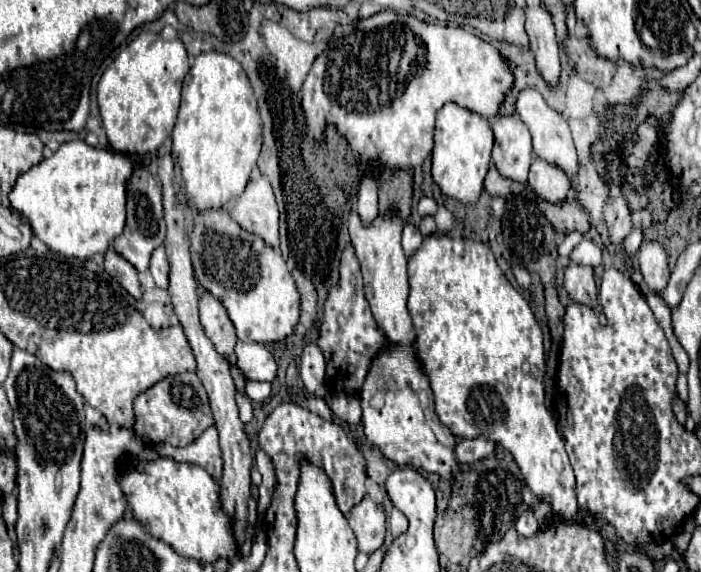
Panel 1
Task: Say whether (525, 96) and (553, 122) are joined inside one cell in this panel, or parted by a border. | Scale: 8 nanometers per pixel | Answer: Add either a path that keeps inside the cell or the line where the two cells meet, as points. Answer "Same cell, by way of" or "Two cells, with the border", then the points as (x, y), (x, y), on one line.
Same cell, by way of (534, 115)

